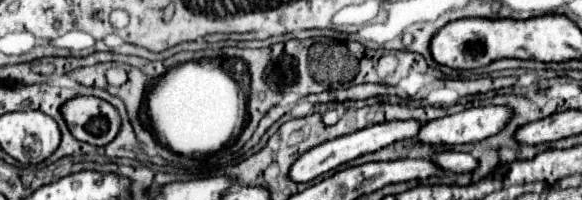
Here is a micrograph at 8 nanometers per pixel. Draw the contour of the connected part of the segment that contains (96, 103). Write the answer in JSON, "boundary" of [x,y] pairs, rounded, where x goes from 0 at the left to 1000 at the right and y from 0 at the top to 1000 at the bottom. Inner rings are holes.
{"boundary":[[[134,480],[107,530],[124,680],[158,730],[186,730],[206,660],[210,600],[203,550],[172,490]]]}

